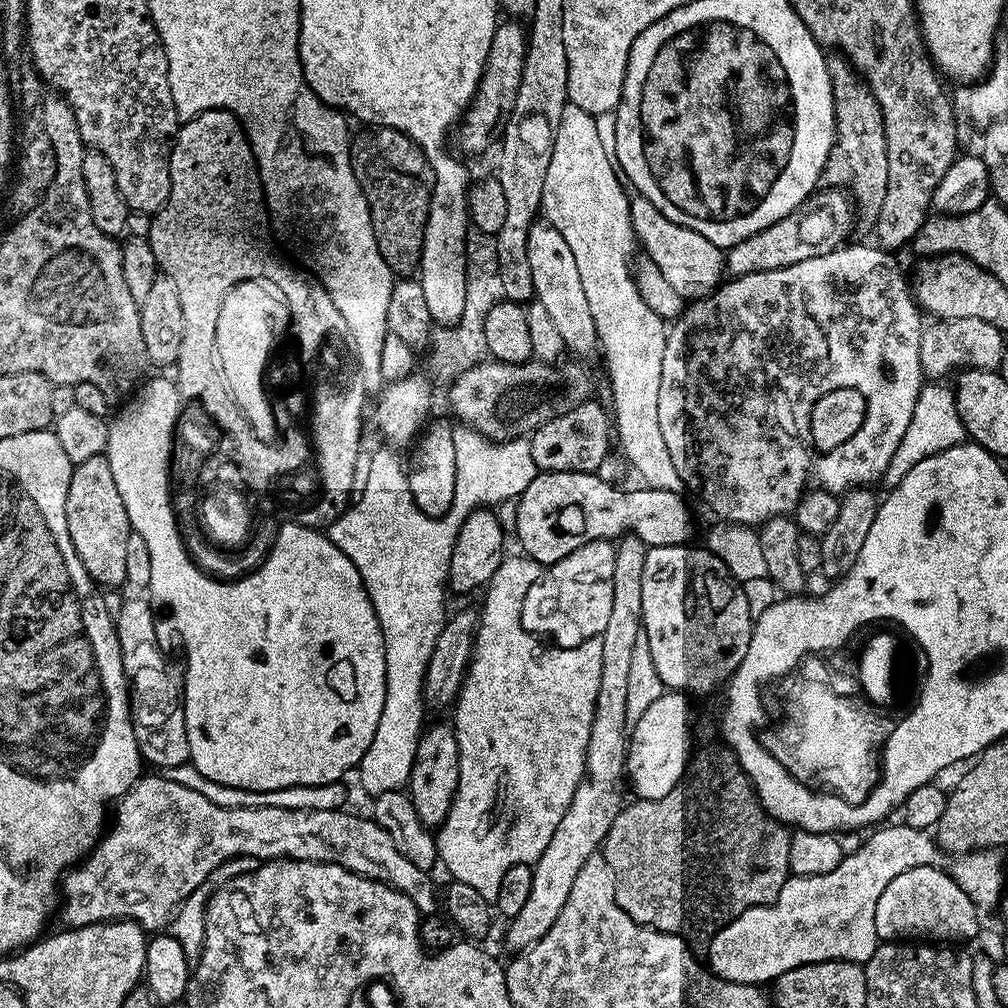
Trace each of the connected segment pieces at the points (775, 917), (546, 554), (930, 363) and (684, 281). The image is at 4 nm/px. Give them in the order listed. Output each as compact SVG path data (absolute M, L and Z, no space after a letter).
M888 824L871 831L868 834L870 836L865 840L864 844L860 845L854 852L849 851L840 864L838 864L834 870L831 870L831 872L824 875L791 875L783 884L778 898L772 905L747 908L738 918L732 920L731 923L727 924L722 930L716 932L715 938L711 940L706 950L706 955L708 955L710 960L710 962L708 962L709 969L724 980L742 984L761 985L764 983L764 980L768 980L767 982L775 981L777 977L787 972L787 970L794 969L795 966L813 964L818 961L848 960L856 963L867 963L880 943L876 932L876 921L874 920L874 916L876 916L876 904L878 900L880 900L882 892L886 890L886 886L888 886L896 876L900 876L900 874L896 872L896 868L888 868L888 832L892 832Z
M541 471L537 474L530 486L518 497L516 504L520 504L516 508L516 536L524 547L521 549L540 564L551 566L578 550L578 546L586 546L586 542L615 541L625 533L638 535L648 548L687 545L691 541L688 539L692 536L692 512L683 500L683 495L647 486L639 486L633 492L623 492L600 476L602 475L590 472Z
M950 318L949 320L936 320L932 325L925 327L920 334L920 369L925 377L940 378L936 376L953 375L952 368L963 370L965 368L981 368L987 372L997 371L1002 362L1002 354L1006 351L1005 333L993 326L990 322L982 322L982 318Z
M639 194L630 201L630 218L635 239L644 246L647 259L658 266L680 297L691 302L708 296L720 286L726 272L723 249L712 242L704 244L702 234L670 221L649 199Z

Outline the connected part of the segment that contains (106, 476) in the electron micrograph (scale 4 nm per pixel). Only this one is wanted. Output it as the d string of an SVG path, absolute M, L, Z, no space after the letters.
M107 455L86 458L86 462L73 467L70 490L62 502L66 506L66 526L70 526L74 550L90 578L105 589L123 585L127 578L126 542L133 530Z

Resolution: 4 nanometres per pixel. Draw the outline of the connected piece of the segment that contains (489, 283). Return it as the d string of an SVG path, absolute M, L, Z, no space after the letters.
M469 227L467 234L467 268L465 309L456 325L437 329L430 342L432 356L430 370L432 382L442 388L449 387L466 370L477 363L483 363L488 350L484 335L484 321L496 303L505 301L502 276L498 267L498 252L495 235L488 234L476 227Z

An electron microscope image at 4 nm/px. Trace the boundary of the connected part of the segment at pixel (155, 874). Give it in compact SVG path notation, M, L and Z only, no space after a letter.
M152 774L156 776L143 775L139 778L128 792L121 796L117 801L114 812L114 826L107 829L107 832L101 837L96 847L78 864L70 868L63 876L61 881L62 903L60 906L60 915L62 914L67 927L84 927L84 925L92 925L94 923L109 922L119 919L133 920L148 932L156 932L163 929L172 920L177 910L185 903L188 898L193 897L202 884L203 886L209 881L210 874L214 869L220 867L224 862L236 858L238 856L248 856L259 859L261 862L267 862L275 859L290 859L298 861L318 861L320 859L320 846L318 840L306 840L306 836L296 834L296 832L288 832L288 807L238 807L226 808L220 807L214 802L210 802L208 798L202 794L195 793L194 790L181 786L178 782L174 782L162 774Z

